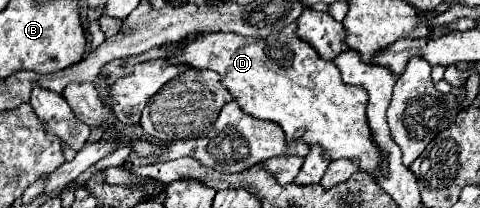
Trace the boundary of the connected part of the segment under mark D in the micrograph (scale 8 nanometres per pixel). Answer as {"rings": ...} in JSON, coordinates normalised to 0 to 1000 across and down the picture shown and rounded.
{"rings":[[[608,115],[592,135],[592,154],[550,192],[500,163],[433,154],[388,202],[383,250],[375,269],[354,269],[350,298],[383,298],[400,327],[450,337],[500,519],[538,577],[583,596],[600,683],[613,683],[613,644],[633,625],[629,673],[638,692],[671,702],[675,760],[742,760],[754,827],[771,846],[779,846],[779,827],[796,827],[808,846],[804,740],[779,683],[767,606],[767,442],[750,413],[717,404],[704,327],[667,279],[646,212],[613,173],[613,144],[617,135]]]}

